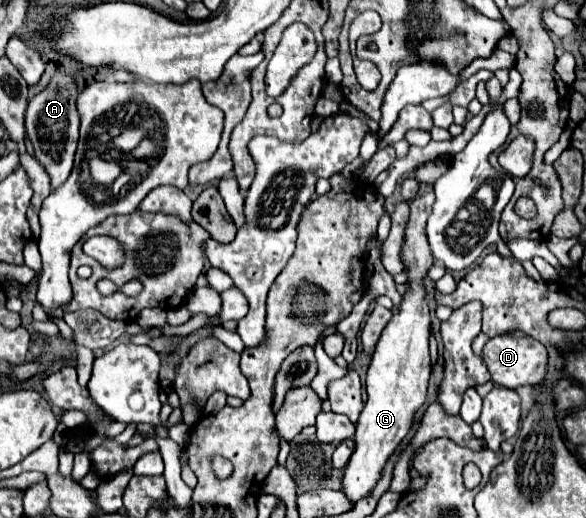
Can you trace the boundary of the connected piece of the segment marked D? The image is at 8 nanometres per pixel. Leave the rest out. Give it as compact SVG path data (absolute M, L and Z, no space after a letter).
M521 331L489 339L487 345L483 347L483 361L493 377L493 383L509 389L517 389L521 385L539 387L543 385L547 375L547 349L539 341L531 339Z

